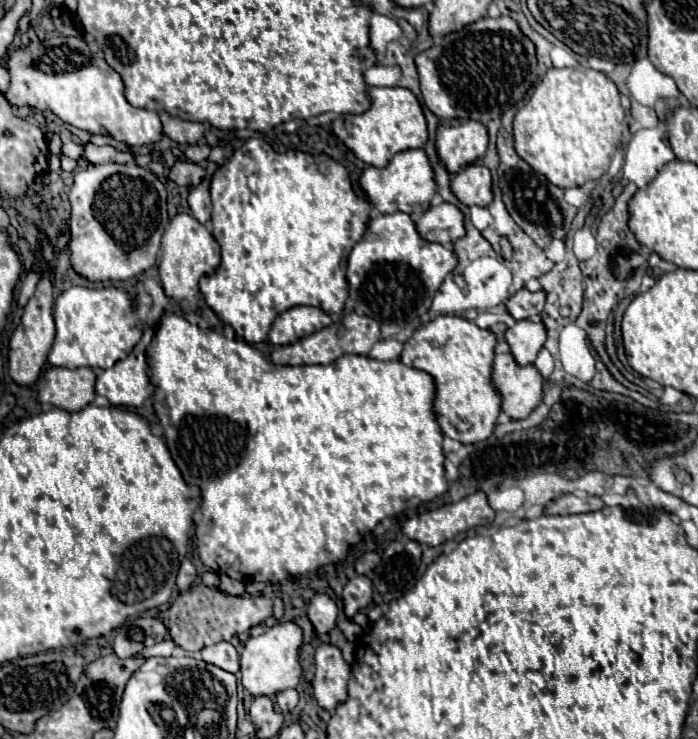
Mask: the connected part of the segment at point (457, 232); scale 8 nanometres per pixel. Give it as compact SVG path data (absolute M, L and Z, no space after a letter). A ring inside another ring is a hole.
M440 203L436 207L430 207L428 213L424 213L420 221L416 221L416 231L430 243L446 245L464 237L464 215L458 207Z

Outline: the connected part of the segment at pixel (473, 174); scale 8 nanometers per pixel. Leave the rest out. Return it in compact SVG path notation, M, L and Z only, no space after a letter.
M480 163L468 165L464 171L460 171L458 175L452 177L450 189L458 197L460 203L464 203L468 207L472 207L472 205L486 207L492 201L490 171Z

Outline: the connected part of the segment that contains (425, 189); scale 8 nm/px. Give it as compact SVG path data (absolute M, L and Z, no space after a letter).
M408 149L400 151L392 157L392 161L384 167L366 167L360 173L360 189L366 193L368 201L380 211L380 213L408 213L412 217L422 215L430 207L430 199L436 193L434 185L434 171L428 163L428 157L422 149Z

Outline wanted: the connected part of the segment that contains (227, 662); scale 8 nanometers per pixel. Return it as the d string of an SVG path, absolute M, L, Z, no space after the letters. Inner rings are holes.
M214 643L210 647L204 647L202 649L202 659L206 663L212 663L224 671L230 671L230 673L238 673L238 651L234 649L234 645L230 643Z

